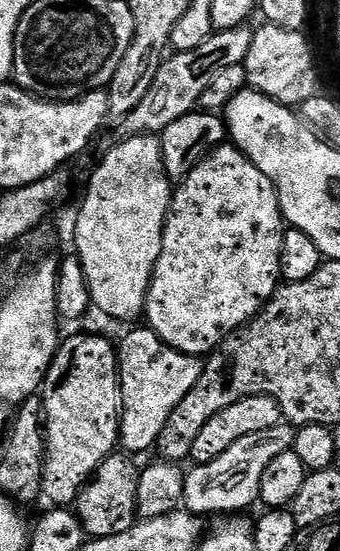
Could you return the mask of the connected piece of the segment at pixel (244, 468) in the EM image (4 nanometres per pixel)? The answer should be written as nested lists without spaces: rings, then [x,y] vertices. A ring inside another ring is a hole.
[[[255,436],[251,439],[242,438],[236,444],[232,444],[232,448],[228,448],[225,452],[223,452],[220,456],[216,456],[212,459],[211,462],[203,462],[201,464],[195,465],[193,468],[194,471],[189,471],[186,474],[186,487],[184,488],[184,506],[189,513],[195,516],[207,516],[206,514],[222,514],[218,516],[226,516],[231,512],[242,512],[245,506],[250,506],[253,502],[257,503],[259,501],[258,496],[258,485],[260,484],[260,476],[262,475],[260,467],[263,465],[264,457],[262,458],[262,442],[263,439],[261,437]]]

